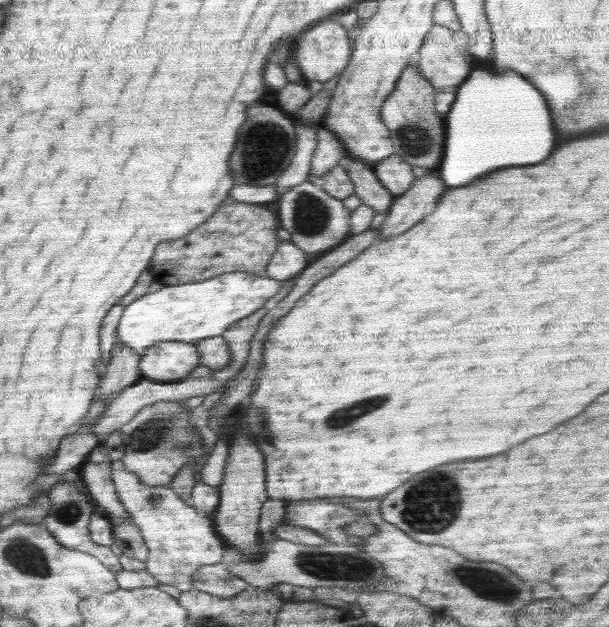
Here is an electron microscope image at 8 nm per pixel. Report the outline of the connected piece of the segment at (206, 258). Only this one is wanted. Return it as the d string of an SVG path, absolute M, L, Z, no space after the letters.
M225 200L211 217L189 234L157 245L147 270L154 281L163 283L163 286L195 283L236 272L263 277L279 247L280 240L275 230L279 225L282 223L278 211L269 209L269 204Z

